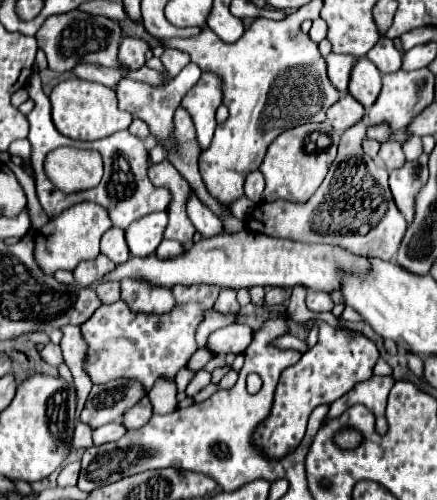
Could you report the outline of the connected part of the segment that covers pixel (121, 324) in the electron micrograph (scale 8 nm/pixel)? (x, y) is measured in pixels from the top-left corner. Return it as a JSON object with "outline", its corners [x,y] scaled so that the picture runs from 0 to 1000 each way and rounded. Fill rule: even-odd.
{"outline":[[[437,570],[396,574],[405,614],[378,630],[309,630],[286,602],[231,610],[204,642],[185,650],[190,678],[199,686],[190,738],[208,754],[213,770],[245,766],[254,758],[300,758],[332,770],[332,786],[359,758],[400,758],[405,742],[428,730],[432,714],[451,702],[446,658],[465,638],[465,622],[487,614],[506,578],[497,570]]]}

